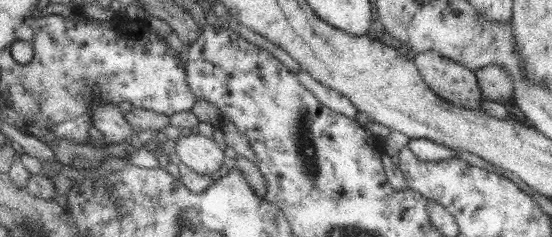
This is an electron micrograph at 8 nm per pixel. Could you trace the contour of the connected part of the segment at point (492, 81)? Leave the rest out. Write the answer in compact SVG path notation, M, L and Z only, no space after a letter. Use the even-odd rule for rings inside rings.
M497 64L486 65L475 73L484 99L503 104L513 99L514 81L510 79L508 72L502 66Z

